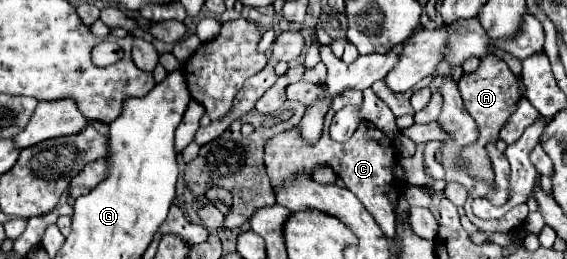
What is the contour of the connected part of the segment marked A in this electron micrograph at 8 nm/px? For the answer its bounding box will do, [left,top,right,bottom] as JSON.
[459,55,521,145]

